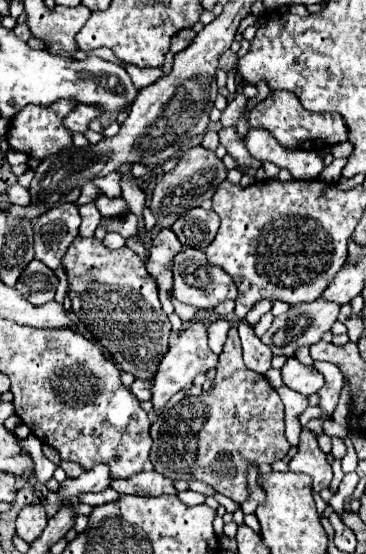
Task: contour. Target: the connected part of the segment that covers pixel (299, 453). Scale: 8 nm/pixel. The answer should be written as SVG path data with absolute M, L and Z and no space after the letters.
M302 428L300 434L300 444L290 460L290 472L306 472L314 480L314 500L316 500L316 510L324 512L326 502L320 498L320 490L330 486L332 480L332 468L326 462L326 454L320 450L316 436L308 430Z

